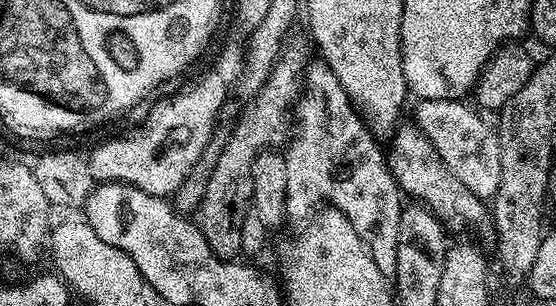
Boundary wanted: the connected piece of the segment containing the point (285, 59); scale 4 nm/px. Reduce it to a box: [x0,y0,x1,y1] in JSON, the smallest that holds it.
[198,41,309,261]

